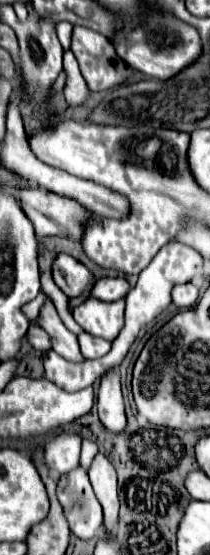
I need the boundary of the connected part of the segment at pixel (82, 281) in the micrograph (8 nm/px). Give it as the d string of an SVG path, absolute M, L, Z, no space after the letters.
M57 254L55 256L53 280L69 298L81 296L87 290L91 278L93 278L93 274L73 256L69 256L69 254Z

